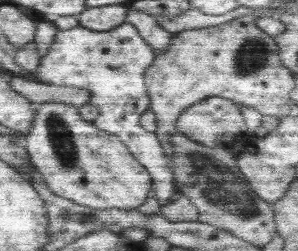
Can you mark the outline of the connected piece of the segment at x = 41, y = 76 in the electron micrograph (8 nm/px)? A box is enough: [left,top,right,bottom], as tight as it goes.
[33,21,176,207]

